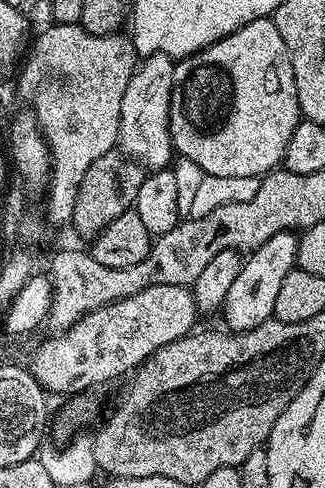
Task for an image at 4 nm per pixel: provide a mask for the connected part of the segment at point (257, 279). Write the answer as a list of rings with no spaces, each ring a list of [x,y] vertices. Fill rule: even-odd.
[[[292,231],[275,234],[275,238],[267,238],[263,246],[244,257],[239,275],[235,282],[231,282],[231,290],[227,290],[223,305],[224,327],[228,331],[234,333],[255,330],[255,326],[273,319],[275,297],[283,286],[283,278],[287,278],[287,274],[295,267],[298,237],[293,235]]]

